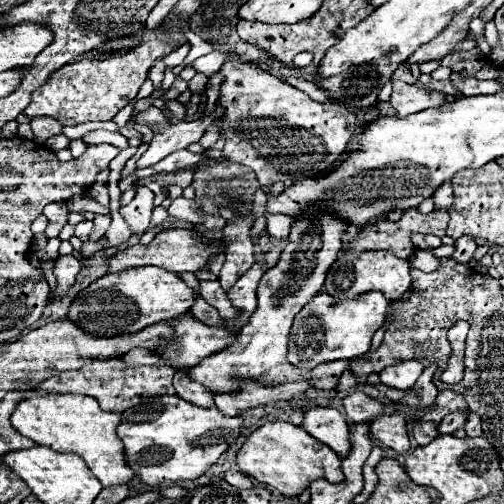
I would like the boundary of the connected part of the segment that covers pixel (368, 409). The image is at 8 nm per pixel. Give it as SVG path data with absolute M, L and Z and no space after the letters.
M353 391L341 399L341 407L349 421L367 421L383 415L381 403L377 399L367 397L363 391Z

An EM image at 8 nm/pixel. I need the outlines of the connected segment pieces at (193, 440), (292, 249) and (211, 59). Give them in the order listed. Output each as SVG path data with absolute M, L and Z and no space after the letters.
M157 395L153 403L131 407L121 413L121 423L117 425L117 437L123 441L123 447L125 447L125 461L145 487L161 487L167 483L201 477L207 471L207 467L215 463L219 455L225 453L227 447L239 437L239 431L241 431L239 415L227 417L219 413L215 405L209 409L203 409L203 407L197 407L193 403L179 399L177 395Z
M307 211L307 215L303 215L303 219L295 219L293 227L291 227L291 235L287 239L287 247L281 253L281 259L277 261L275 267L267 269L259 281L259 289L257 289L257 297L259 297L259 305L257 311L251 317L251 323L247 323L247 327L243 327L243 331L239 333L239 339L233 343L233 347L227 347L227 351L215 353L211 355L211 359L203 359L203 363L199 363L199 367L191 367L187 371L191 381L203 383L213 395L237 395L239 393L239 385L243 381L255 381L257 385L281 385L281 383L291 383L291 381L305 381L311 379L311 383L317 389L335 389L339 375L351 365L351 361L331 361L331 363L323 363L319 365L319 369L313 371L303 371L295 365L291 365L287 361L287 335L293 323L293 317L303 309L303 305L321 291L327 269L331 267L331 263L335 263L337 253L343 249L341 247L341 237L347 229L347 223L343 223L341 219L335 219L333 215L325 215L323 211Z
M215 49L215 51L211 51L209 55L195 59L195 61L191 63L191 67L193 67L195 71L199 71L199 73L205 73L207 77L211 77L213 73L217 73L217 71L219 71L219 67L223 65L223 61L225 61L225 53Z

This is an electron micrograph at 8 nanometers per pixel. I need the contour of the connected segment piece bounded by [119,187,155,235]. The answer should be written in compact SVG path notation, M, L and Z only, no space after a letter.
M141 187L135 195L135 199L121 207L119 213L121 217L127 221L127 225L131 227L131 231L135 235L143 235L149 229L149 221L151 221L151 211L153 211L153 191L149 191L147 187Z

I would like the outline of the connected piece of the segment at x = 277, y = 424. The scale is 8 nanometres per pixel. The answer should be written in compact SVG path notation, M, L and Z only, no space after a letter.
M277 419L267 421L259 429L255 429L245 439L241 449L237 451L235 461L241 471L245 471L247 475L255 477L257 481L277 489L279 493L283 493L287 497L299 495L317 477L325 477L331 483L343 481L341 459L331 447L327 447L321 441L317 441L315 437L311 437L303 427L287 423L287 421L277 421Z

